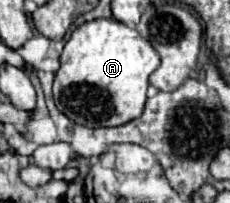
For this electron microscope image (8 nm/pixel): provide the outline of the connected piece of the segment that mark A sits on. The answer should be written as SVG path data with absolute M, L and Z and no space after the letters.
M114 18L84 22L70 34L60 54L60 70L54 78L54 102L62 114L82 126L96 128L126 124L142 114L148 76L158 66L158 52L136 28Z

